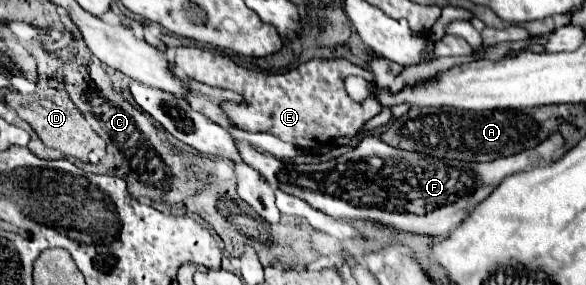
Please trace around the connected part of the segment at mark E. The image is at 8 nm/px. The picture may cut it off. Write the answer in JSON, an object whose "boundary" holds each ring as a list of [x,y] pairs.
{"boundary":[[[179,46],[175,50],[175,64],[185,76],[193,80],[239,92],[247,104],[227,104],[223,110],[241,130],[267,132],[303,150],[317,148],[317,144],[321,146],[337,138],[353,140],[355,136],[359,136],[363,126],[381,112],[381,104],[373,96],[363,102],[355,102],[351,100],[351,96],[347,96],[343,88],[343,80],[347,76],[363,74],[367,76],[367,80],[375,80],[375,76],[369,70],[359,68],[343,58],[313,58],[301,64],[301,72],[299,68],[295,68],[285,74],[269,74],[261,70],[243,68],[217,50]]]}

